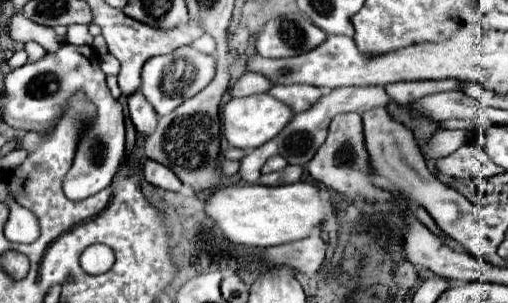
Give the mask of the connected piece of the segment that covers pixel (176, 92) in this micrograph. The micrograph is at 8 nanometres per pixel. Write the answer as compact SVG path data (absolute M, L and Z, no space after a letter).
M190 45L176 49L170 55L158 55L150 61L146 61L142 69L142 87L140 93L146 97L146 101L154 107L158 115L170 113L174 107L184 103L186 99L194 97L198 91L202 91L216 73L216 57L204 55Z

